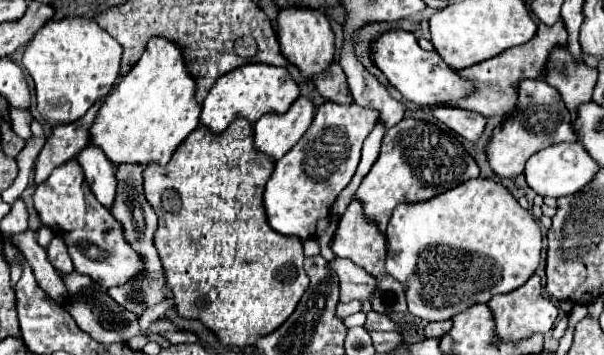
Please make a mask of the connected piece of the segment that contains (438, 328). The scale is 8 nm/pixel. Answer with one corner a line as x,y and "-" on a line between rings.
450,320
430,322
430,324
424,328
424,336
426,336
426,338
440,338
440,336
444,336
450,328
452,328
452,322
450,322

